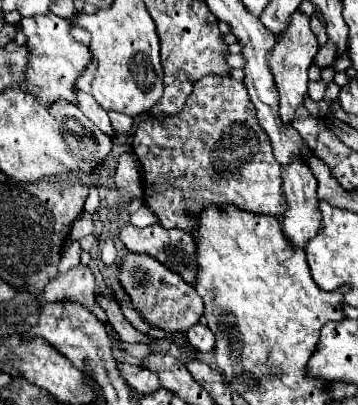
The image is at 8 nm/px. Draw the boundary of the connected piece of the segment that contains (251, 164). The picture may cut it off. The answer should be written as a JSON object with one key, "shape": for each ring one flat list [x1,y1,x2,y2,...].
{"shape":[[207,75,193,85,191,95,185,101,183,111,169,119,143,119,135,127,133,137,133,153,143,169,143,189,145,189,145,205,159,217,159,223,167,229,183,229,189,231,195,227,195,221,185,215,185,211,201,211,201,207,215,203,225,205,233,203,239,209,263,215,281,217,287,209,285,197,281,193,281,165,275,161,271,153,271,141,267,141,267,133,259,125,255,117,253,103,247,95,245,83,235,81,233,77]]}

